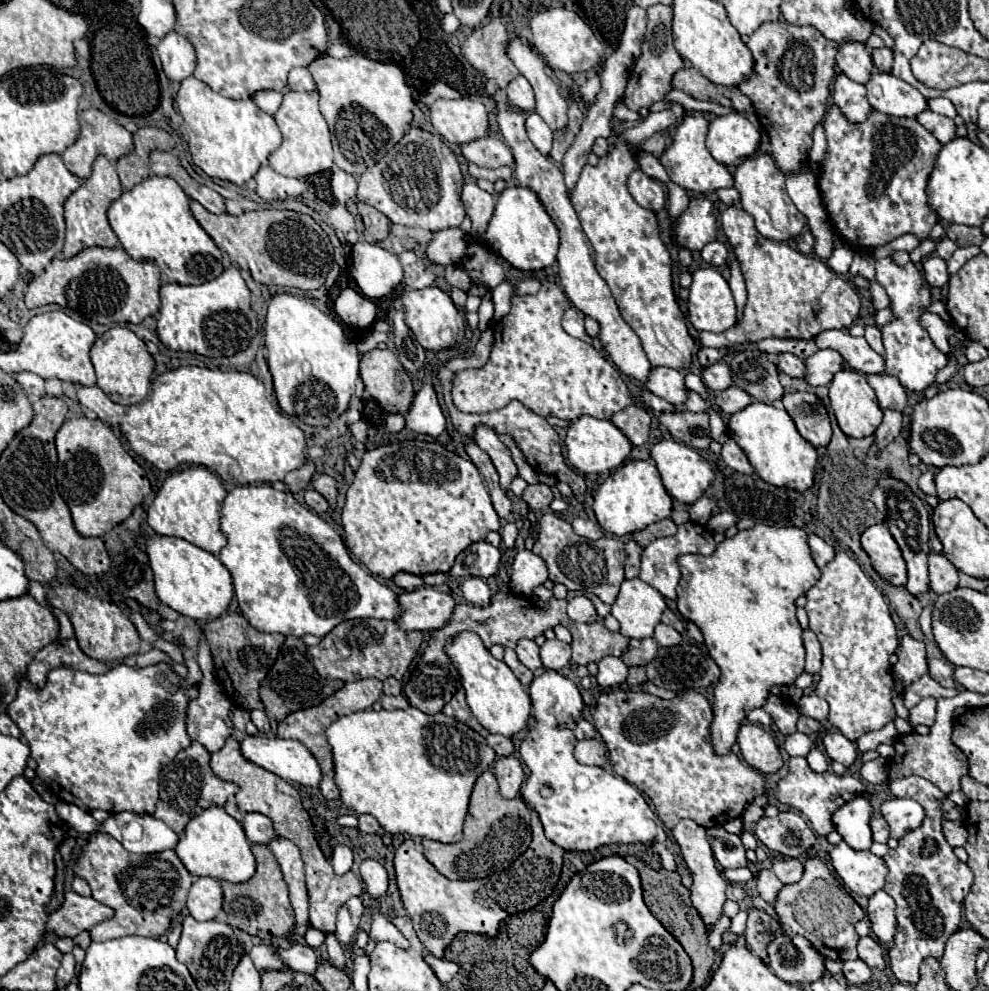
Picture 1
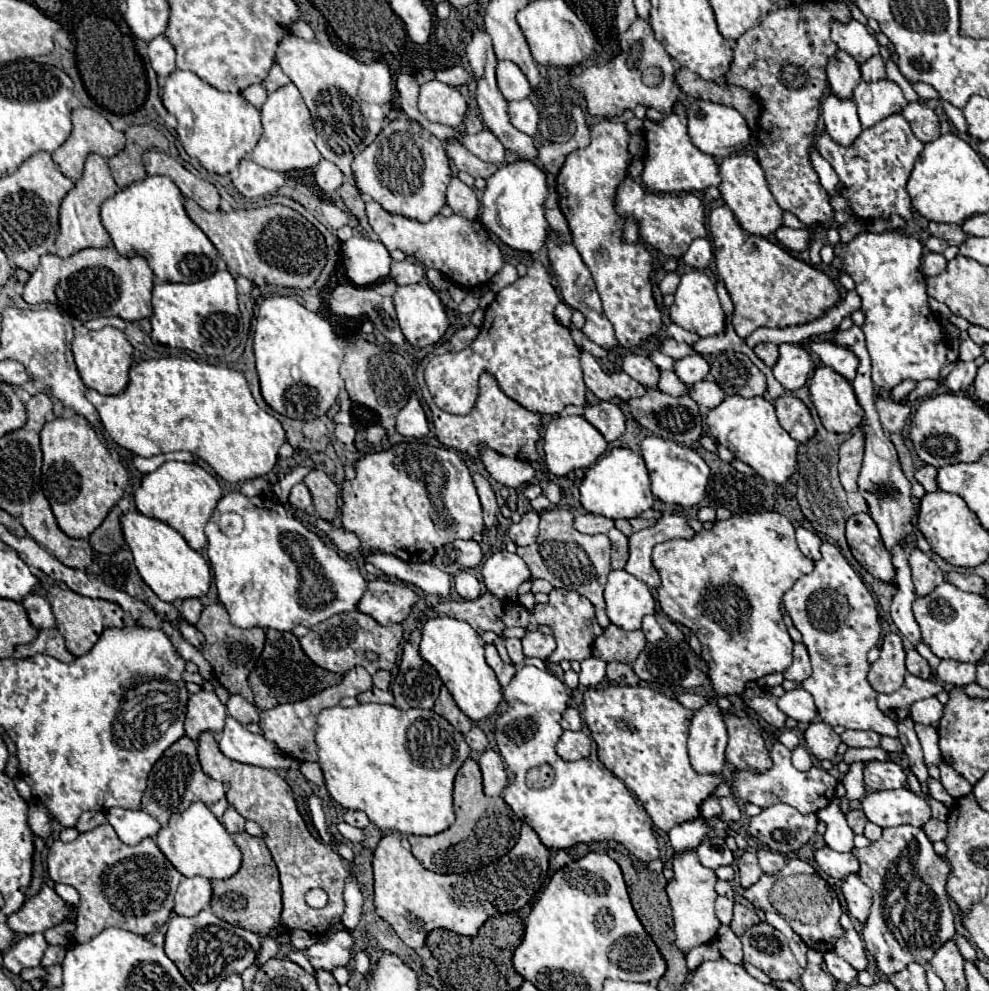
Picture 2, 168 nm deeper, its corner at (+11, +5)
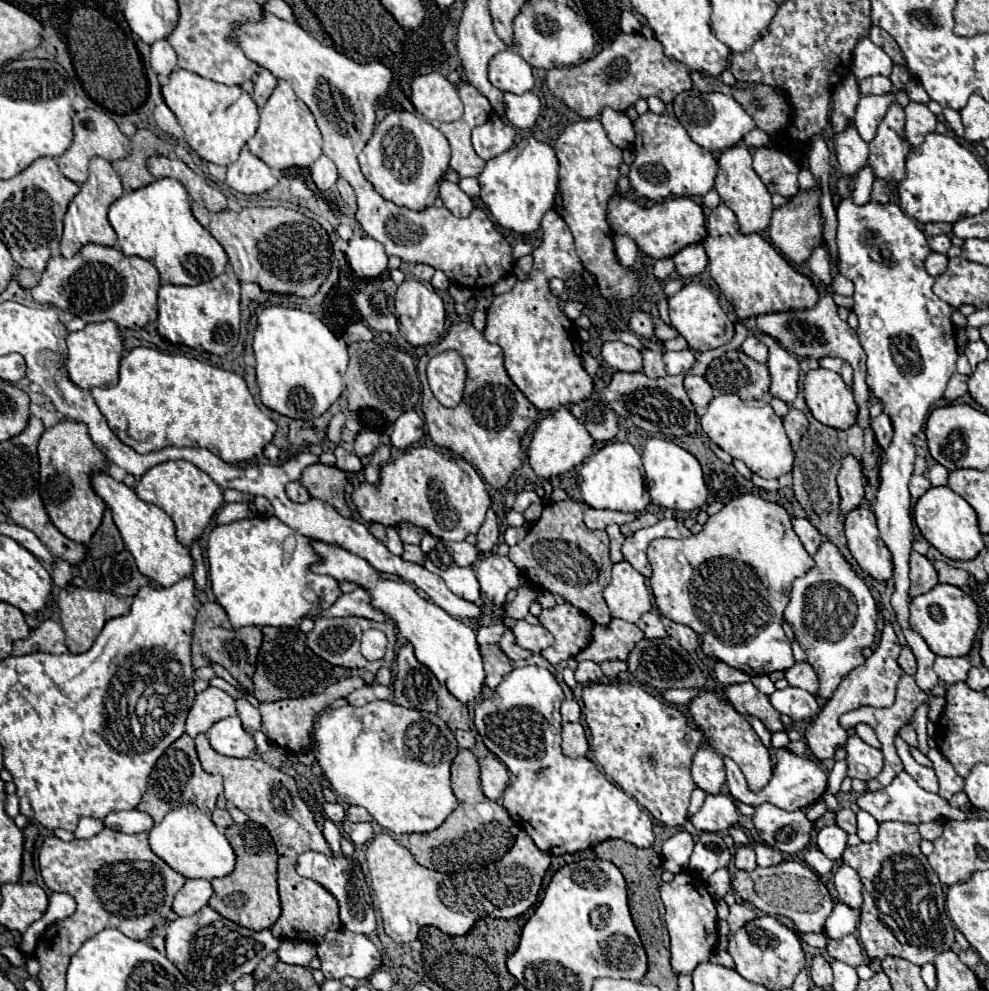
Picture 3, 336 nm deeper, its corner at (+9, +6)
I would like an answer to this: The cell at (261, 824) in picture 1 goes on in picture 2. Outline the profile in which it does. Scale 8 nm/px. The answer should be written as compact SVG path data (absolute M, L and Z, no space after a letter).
M228 806L228 810L224 812L224 816L222 816L222 820L220 820L222 824L224 824L224 828L230 832L230 834L236 834L236 832L242 832L244 830L244 818L232 808L232 806Z

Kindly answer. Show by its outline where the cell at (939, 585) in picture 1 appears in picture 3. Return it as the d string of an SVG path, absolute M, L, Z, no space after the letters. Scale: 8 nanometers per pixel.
M916 551L910 553L910 581L910 597L928 593L932 587L938 585L938 573L934 565L926 559L926 555L920 555Z

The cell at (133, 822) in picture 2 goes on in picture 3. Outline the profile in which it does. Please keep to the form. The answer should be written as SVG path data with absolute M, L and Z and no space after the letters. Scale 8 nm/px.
M130 809L130 811L108 813L104 819L104 825L110 829L116 829L120 833L126 833L126 835L136 835L136 833L148 833L152 829L154 821L152 821L152 817L148 817L148 813Z

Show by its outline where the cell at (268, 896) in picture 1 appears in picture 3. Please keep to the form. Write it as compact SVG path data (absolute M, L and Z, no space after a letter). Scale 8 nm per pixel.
M248 821L246 825L234 823L224 829L224 835L236 853L236 869L222 879L212 879L214 895L210 897L208 905L216 909L222 917L228 917L230 921L236 921L238 925L244 925L248 929L270 929L280 917L280 897L276 883L278 855L274 843L268 831L254 821Z

